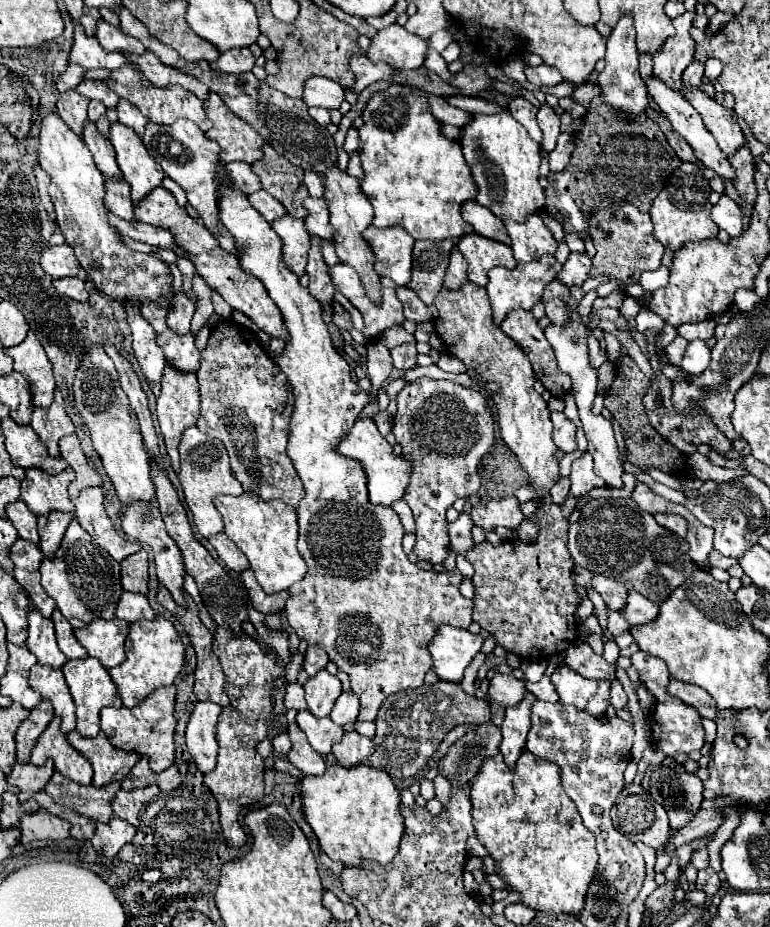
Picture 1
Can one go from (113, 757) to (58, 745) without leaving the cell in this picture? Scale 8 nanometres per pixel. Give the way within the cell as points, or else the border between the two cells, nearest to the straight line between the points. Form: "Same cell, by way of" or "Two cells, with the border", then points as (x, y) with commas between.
Two cells, with the border (67, 733), (68, 742), (78, 752), (80, 752), (80, 754), (83, 754), (92, 763), (92, 785)

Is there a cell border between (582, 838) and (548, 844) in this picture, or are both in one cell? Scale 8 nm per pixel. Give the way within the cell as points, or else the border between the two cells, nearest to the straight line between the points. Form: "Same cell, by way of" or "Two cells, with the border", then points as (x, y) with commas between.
Same cell, by way of (581, 835)

